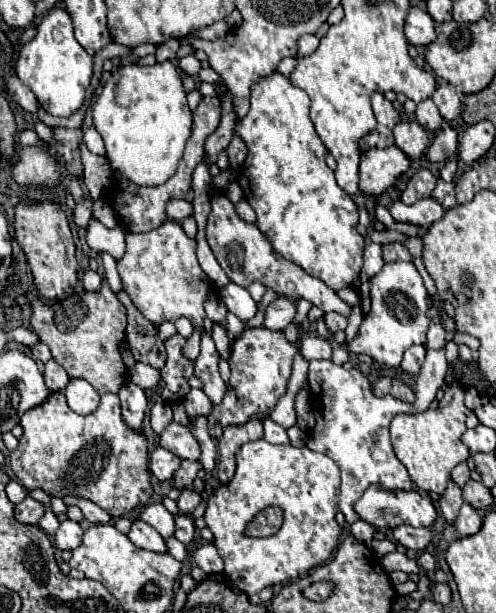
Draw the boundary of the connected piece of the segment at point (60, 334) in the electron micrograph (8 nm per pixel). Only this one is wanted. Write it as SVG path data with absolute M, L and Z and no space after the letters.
M106 277L102 279L100 291L84 295L72 293L62 301L32 297L28 303L32 309L30 329L50 347L52 357L66 369L70 379L86 379L100 395L106 391L118 393L128 377L128 369L120 357L120 343L126 329L126 309L116 299L116 293L110 289Z

